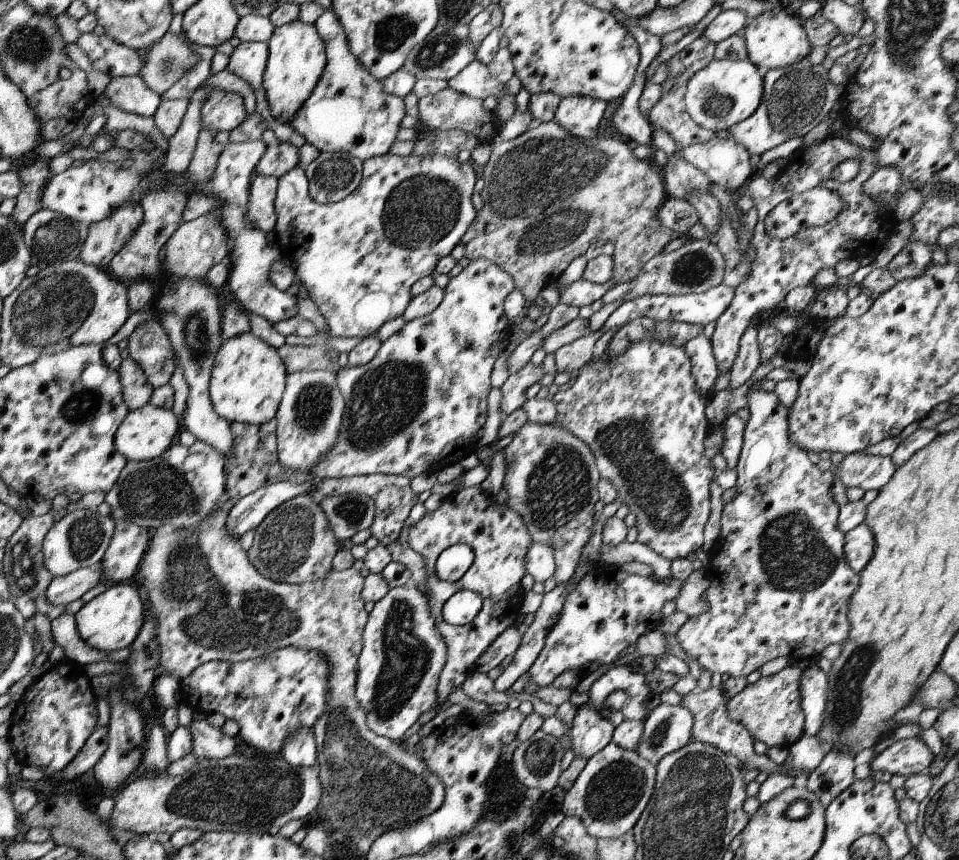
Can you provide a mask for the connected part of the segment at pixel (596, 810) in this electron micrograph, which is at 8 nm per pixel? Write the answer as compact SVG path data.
M609 742L587 760L569 792L565 792L561 812L565 818L579 818L585 832L595 840L621 838L637 824L641 812L647 808L655 786L655 774L655 766L635 750L625 750Z

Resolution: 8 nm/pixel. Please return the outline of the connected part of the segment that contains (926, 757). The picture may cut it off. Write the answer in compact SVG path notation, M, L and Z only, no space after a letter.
M893 736L893 744L887 746L879 756L869 764L871 774L881 770L891 776L915 776L923 768L929 768L935 754L929 746L913 736Z

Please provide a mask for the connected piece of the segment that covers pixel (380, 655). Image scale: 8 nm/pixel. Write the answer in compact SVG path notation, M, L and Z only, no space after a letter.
M409 580L405 586L389 590L379 602L375 602L369 612L365 630L363 630L363 650L357 660L357 682L355 682L355 700L367 714L367 728L377 736L401 742L405 730L417 722L417 718L437 706L437 684L439 674L447 662L447 646L441 638L435 618L431 614L427 596L415 588L415 582Z

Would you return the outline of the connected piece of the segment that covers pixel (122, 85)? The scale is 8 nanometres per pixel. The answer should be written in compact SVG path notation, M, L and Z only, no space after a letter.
M109 76L109 82L101 96L109 98L111 106L123 112L139 114L143 118L153 116L161 104L161 96L153 94L139 76L123 76L123 78Z

